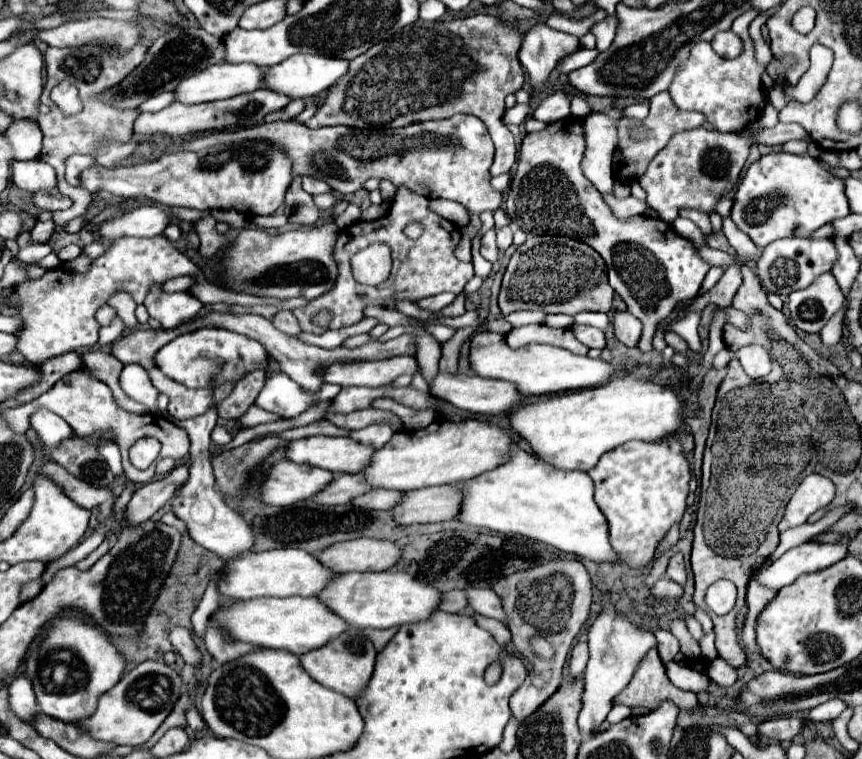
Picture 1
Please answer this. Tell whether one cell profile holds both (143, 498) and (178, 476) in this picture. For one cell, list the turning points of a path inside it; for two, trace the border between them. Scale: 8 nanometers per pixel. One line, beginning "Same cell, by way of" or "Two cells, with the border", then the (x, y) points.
Same cell, by way of (154, 490)

